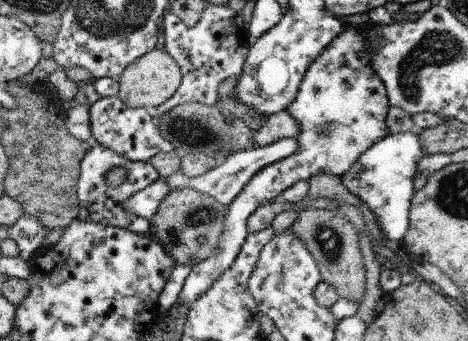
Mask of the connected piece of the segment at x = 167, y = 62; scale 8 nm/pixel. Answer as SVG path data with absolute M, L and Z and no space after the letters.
M162 47L145 53L140 59L133 61L118 77L119 92L117 96L129 108L160 107L168 101L181 87L181 66Z

